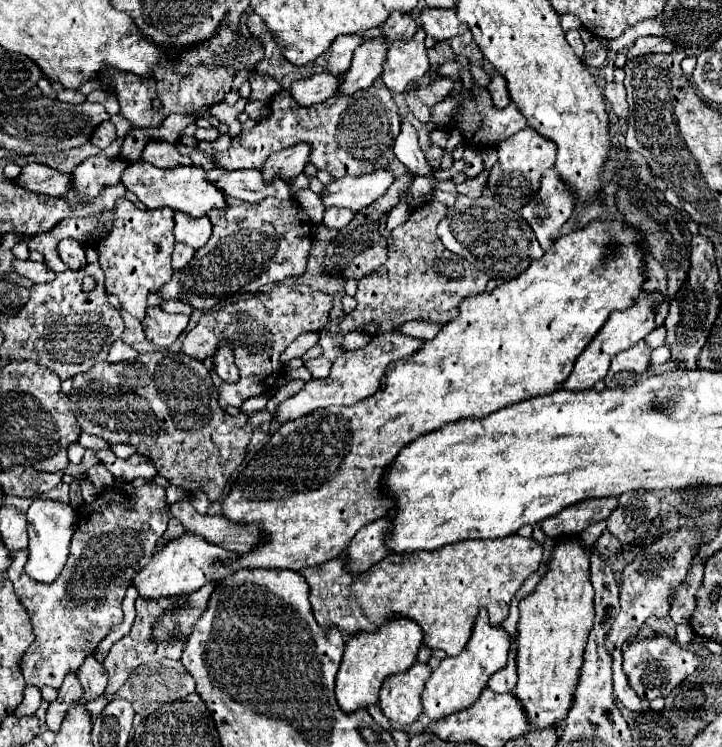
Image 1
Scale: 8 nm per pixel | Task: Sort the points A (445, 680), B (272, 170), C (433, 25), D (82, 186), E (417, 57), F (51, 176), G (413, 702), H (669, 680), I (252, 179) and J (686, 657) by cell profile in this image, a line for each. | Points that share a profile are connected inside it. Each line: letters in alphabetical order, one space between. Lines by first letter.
A
B
C
D
E
F
G
H J
I

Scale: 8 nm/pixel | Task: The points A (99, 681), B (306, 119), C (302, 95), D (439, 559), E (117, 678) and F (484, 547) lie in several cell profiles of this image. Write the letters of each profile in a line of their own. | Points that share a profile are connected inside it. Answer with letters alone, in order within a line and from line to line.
A
B
C
D F
E

